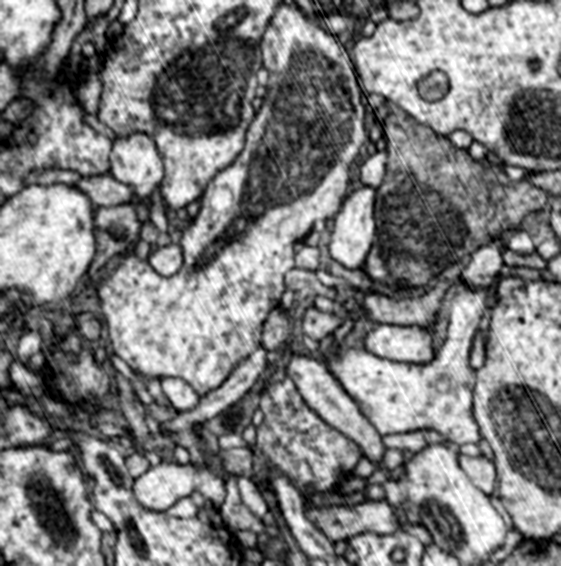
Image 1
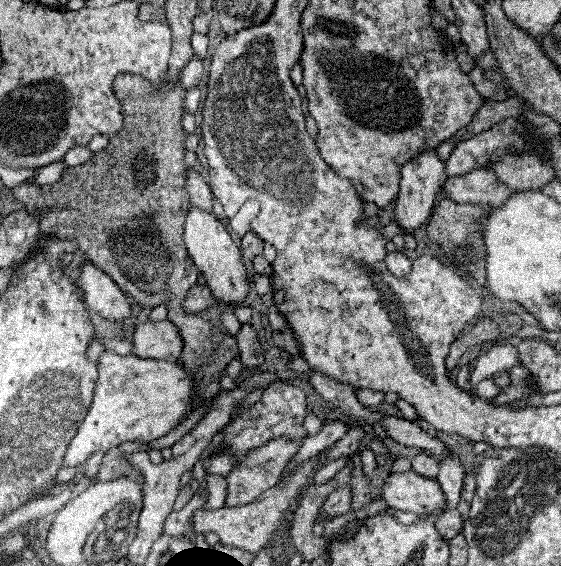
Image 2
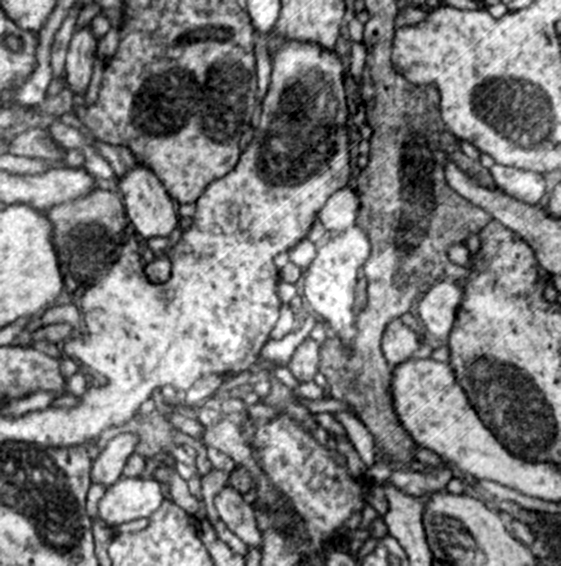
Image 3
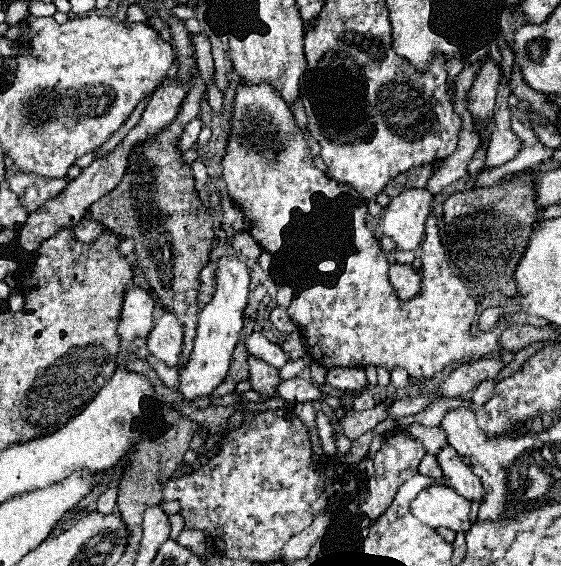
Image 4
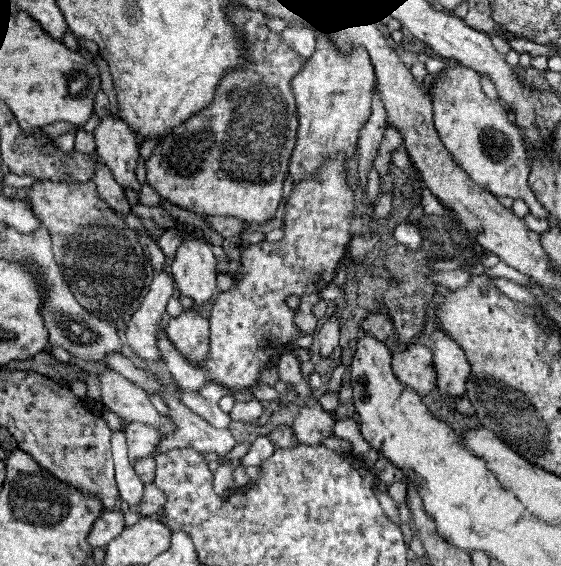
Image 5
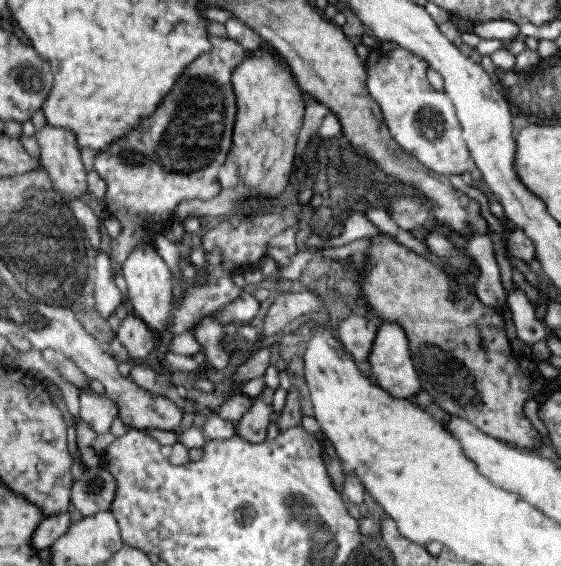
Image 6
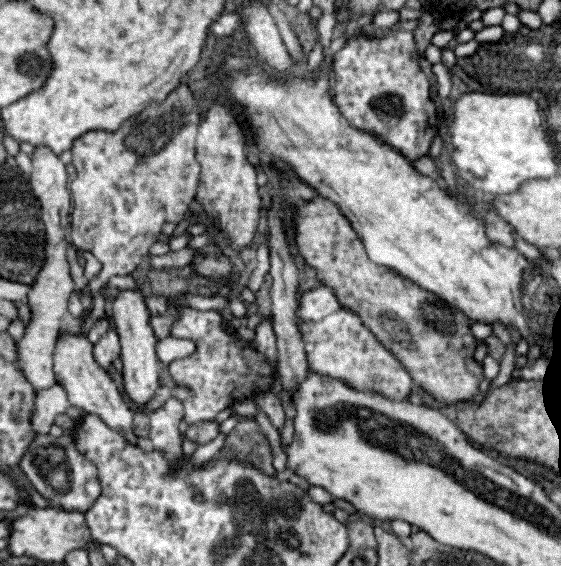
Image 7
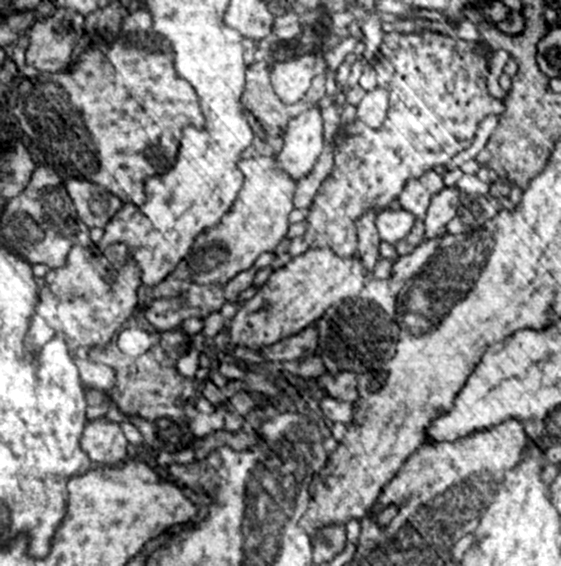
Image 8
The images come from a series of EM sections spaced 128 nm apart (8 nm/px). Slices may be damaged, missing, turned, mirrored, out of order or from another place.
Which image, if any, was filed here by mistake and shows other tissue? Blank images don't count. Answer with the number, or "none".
8

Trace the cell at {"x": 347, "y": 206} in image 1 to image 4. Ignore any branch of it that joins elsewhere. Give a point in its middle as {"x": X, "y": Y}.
{"x": 219, "y": 324}

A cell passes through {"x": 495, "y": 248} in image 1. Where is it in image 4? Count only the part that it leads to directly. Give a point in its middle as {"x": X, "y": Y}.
{"x": 135, "y": 320}

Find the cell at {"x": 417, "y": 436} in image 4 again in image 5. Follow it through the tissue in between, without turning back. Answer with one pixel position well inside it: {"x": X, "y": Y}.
{"x": 146, "y": 469}

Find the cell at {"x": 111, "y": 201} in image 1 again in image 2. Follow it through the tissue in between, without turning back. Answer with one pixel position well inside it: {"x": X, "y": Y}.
{"x": 479, "y": 186}

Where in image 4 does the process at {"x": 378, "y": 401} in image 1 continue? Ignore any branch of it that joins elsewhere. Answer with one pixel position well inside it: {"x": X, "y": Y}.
{"x": 115, "y": 420}

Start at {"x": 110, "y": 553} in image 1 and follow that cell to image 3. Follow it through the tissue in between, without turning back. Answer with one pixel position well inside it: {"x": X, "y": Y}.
{"x": 103, "y": 536}

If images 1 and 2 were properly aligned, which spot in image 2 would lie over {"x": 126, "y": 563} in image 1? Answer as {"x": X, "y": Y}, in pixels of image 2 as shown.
{"x": 434, "y": 563}

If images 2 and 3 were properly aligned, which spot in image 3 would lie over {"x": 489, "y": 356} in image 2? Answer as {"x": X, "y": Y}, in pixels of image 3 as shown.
{"x": 71, "y": 356}

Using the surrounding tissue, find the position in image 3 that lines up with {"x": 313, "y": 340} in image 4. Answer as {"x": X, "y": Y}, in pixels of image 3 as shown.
{"x": 247, "y": 340}

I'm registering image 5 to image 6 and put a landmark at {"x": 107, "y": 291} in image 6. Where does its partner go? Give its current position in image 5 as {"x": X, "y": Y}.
{"x": 157, "y": 303}

